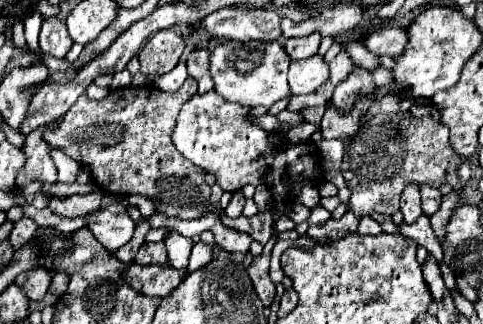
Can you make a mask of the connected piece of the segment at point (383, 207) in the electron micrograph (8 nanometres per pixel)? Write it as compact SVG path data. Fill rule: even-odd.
M410 113L376 115L346 145L342 173L346 185L352 189L348 207L356 215L392 215L400 207L400 193L410 183L430 183L436 189L442 183L454 187L458 183L456 167L460 161L464 159L448 143L448 127L432 117L418 119ZM426 169L430 169L430 173Z

